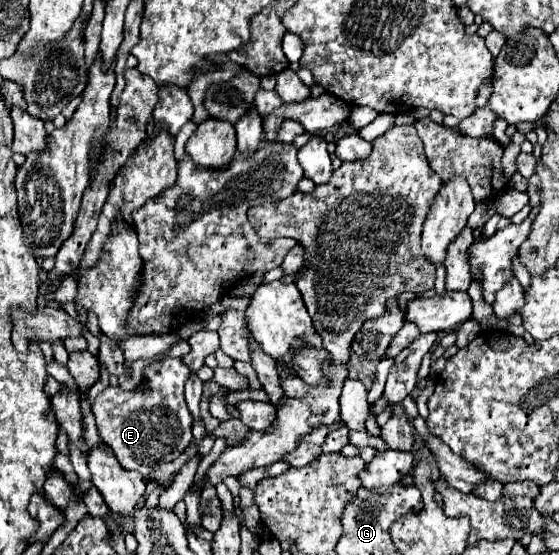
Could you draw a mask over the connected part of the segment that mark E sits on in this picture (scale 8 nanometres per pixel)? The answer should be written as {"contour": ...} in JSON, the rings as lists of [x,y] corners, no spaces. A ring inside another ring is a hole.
{"contour":[[[166,357],[155,361],[143,370],[146,389],[122,391],[120,387],[106,387],[92,403],[98,433],[108,443],[124,469],[136,469],[146,479],[148,473],[164,463],[174,461],[192,441],[192,415],[184,399],[184,383],[190,377],[190,369],[181,358]],[[162,408],[162,427],[156,425],[156,415]]]}

